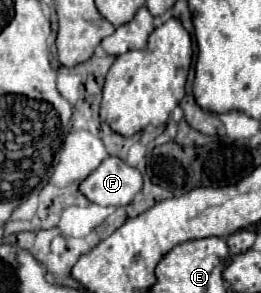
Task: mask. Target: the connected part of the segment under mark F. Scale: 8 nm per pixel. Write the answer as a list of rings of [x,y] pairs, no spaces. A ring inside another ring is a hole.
[[[117,157],[105,159],[83,183],[81,193],[103,207],[123,207],[141,191],[141,173]]]

